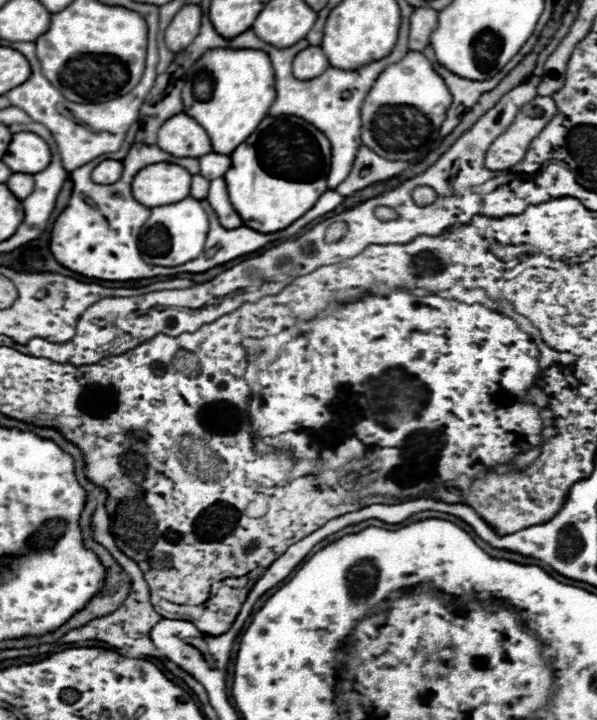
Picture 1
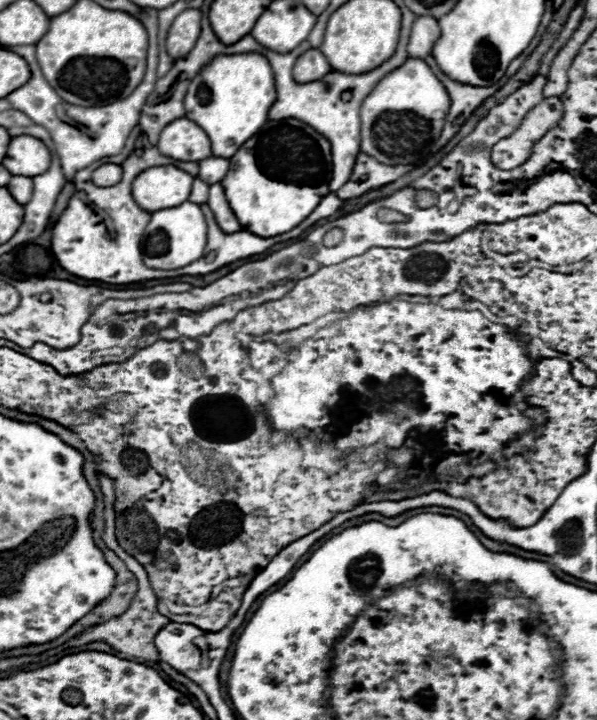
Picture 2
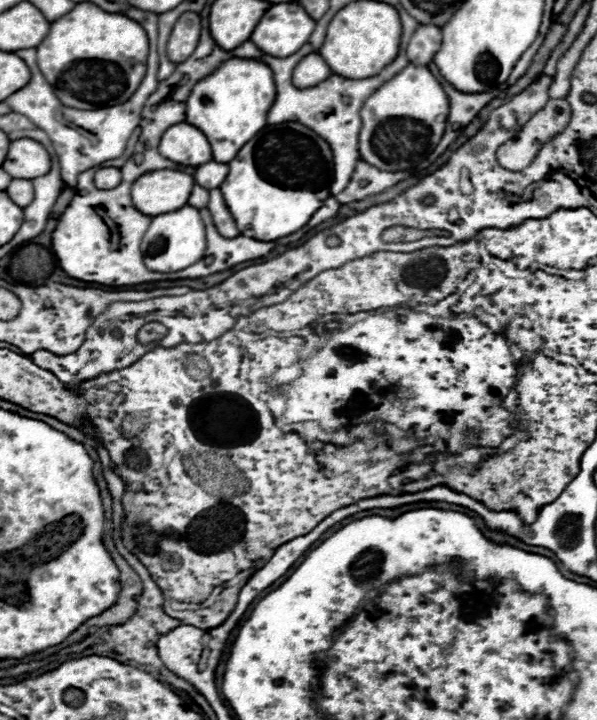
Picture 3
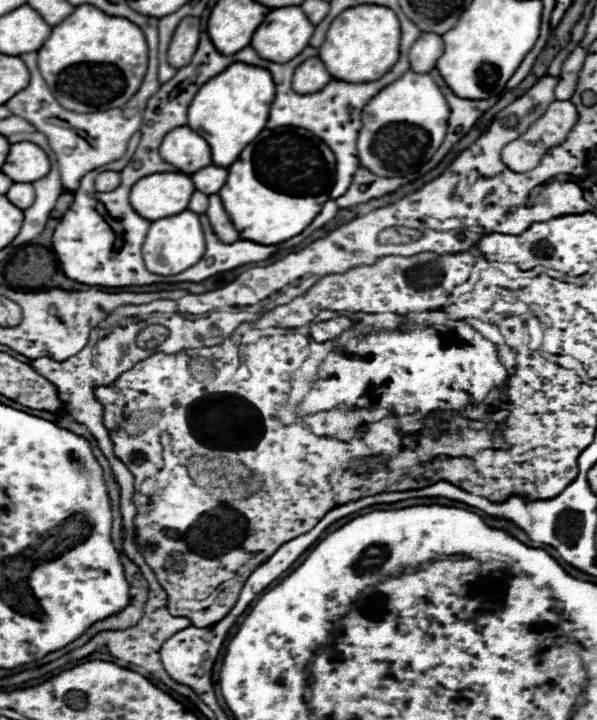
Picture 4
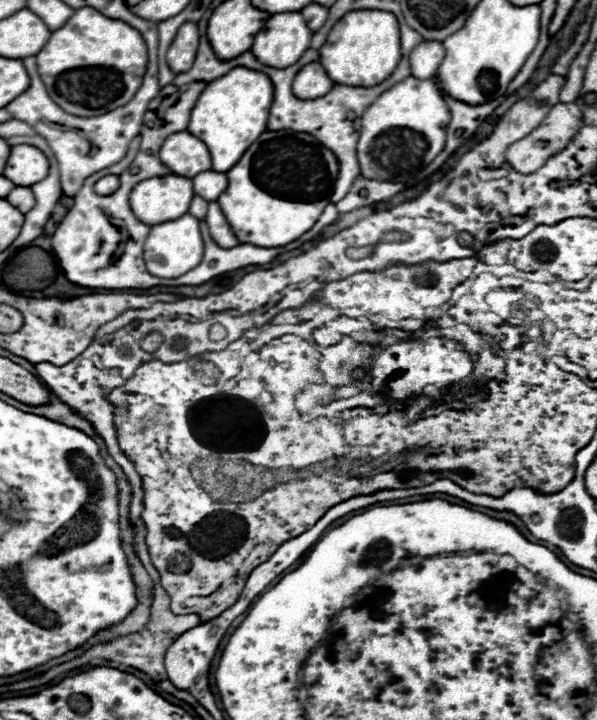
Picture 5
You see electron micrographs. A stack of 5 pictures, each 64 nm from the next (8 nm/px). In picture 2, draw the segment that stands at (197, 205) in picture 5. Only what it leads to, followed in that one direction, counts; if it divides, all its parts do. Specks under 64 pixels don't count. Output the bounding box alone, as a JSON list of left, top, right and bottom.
[190,178,208,204]

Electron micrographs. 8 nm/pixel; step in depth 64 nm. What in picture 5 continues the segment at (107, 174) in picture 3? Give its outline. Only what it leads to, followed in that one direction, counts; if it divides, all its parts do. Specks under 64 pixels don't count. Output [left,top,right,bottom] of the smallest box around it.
[94,174,120,196]

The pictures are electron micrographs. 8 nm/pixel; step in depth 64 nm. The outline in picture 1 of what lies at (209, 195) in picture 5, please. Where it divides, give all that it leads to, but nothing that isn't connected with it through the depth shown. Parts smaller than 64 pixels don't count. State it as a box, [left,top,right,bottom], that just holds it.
[200,154,230,180]

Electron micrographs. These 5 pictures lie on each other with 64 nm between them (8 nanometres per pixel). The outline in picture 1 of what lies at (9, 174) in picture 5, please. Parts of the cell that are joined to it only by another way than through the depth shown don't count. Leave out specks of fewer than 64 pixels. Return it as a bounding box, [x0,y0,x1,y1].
[2,132,50,174]

